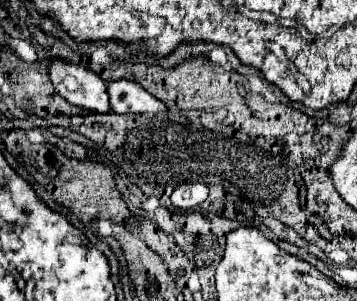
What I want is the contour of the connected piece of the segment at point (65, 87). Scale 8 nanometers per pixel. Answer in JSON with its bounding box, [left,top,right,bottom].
[50,60,112,112]

